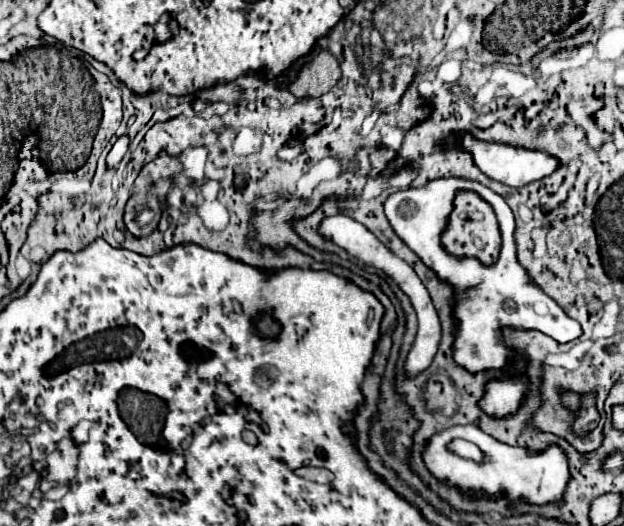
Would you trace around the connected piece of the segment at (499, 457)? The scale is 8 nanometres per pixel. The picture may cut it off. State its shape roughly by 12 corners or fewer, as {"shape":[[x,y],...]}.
{"shape":[[429,440],[427,468],[461,490],[557,503],[569,481],[561,448],[479,446],[483,464]]}

